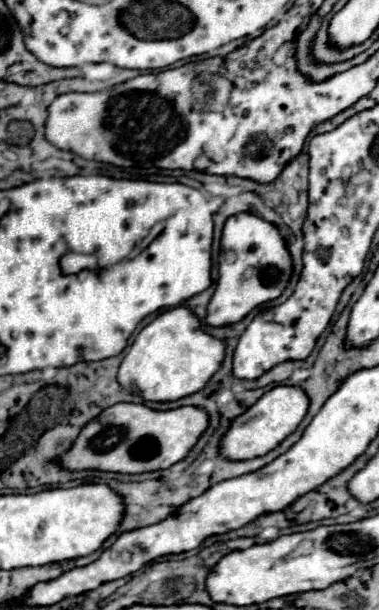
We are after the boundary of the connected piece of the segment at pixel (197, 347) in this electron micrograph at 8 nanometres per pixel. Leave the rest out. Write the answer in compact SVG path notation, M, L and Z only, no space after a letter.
M186 307L160 313L134 339L118 367L118 383L144 401L176 401L200 391L218 371L224 359L224 343L200 329L198 317Z

